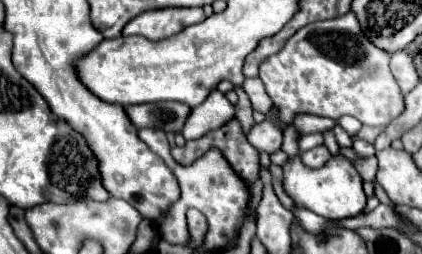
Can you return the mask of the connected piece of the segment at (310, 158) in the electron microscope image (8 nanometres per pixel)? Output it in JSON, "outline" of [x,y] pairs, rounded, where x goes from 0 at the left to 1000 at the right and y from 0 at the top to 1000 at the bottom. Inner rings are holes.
{"outline":[[[768,571],[711,602],[711,634],[716,634],[725,657],[735,657],[735,665],[758,665],[763,650],[773,650],[777,626],[782,626],[782,602],[777,602],[777,587],[773,587]]]}

